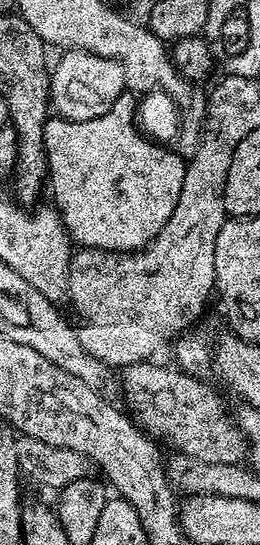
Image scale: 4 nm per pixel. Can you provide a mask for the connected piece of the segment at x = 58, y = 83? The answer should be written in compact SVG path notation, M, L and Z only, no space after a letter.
M68 50L50 70L50 104L53 113L68 120L92 120L104 116L126 90L124 68L114 58L89 54L83 50Z

